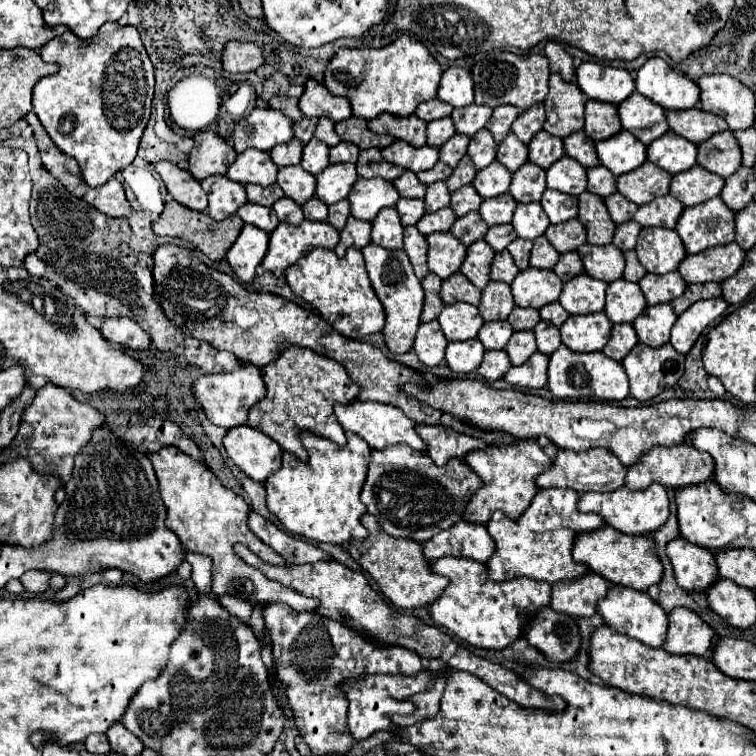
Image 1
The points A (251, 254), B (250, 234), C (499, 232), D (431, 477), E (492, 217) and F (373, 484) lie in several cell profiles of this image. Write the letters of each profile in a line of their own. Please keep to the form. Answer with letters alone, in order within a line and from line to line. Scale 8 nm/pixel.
A B
C
D F
E

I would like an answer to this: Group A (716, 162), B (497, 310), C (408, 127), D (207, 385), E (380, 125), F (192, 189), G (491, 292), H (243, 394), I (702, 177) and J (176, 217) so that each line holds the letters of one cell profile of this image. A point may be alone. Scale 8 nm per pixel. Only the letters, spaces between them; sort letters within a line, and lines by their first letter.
A
B G
C E
D H
F
I
J

